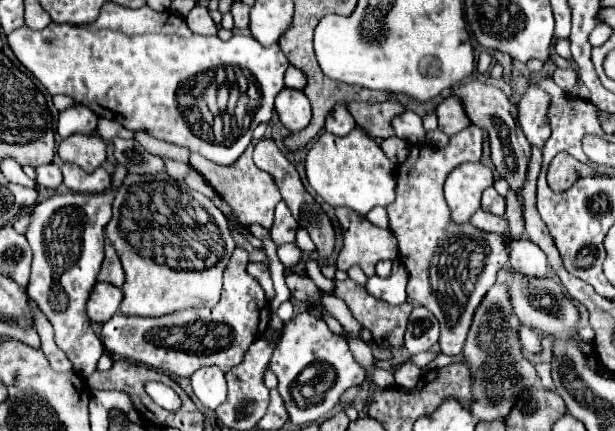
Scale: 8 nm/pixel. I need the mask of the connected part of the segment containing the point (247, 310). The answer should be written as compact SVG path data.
M236 247L224 269L222 297L214 307L182 309L166 317L128 317L116 313L102 325L100 339L106 351L182 379L190 379L194 371L206 365L216 365L222 371L232 369L244 359L252 341L264 335L270 323L270 303L258 281L246 273L246 265L248 251Z

